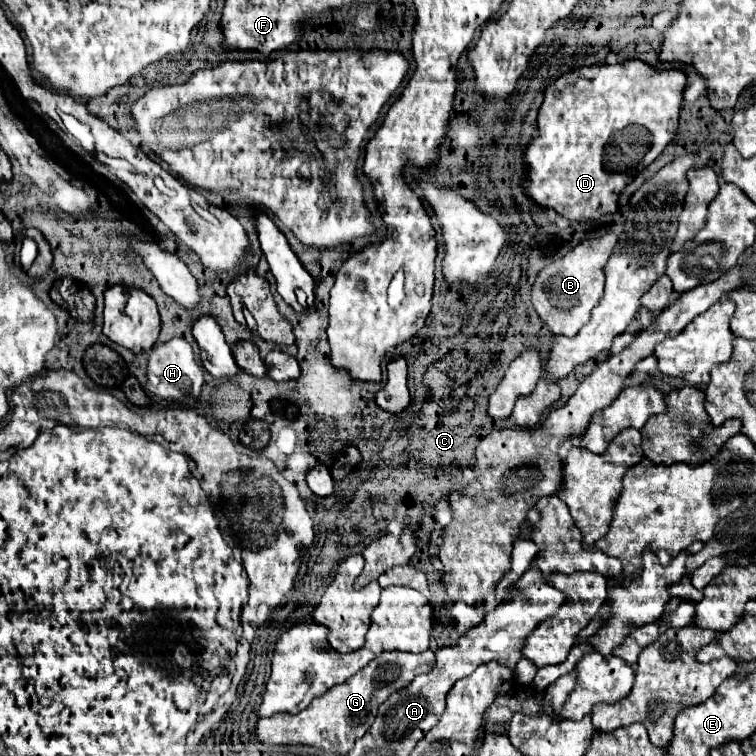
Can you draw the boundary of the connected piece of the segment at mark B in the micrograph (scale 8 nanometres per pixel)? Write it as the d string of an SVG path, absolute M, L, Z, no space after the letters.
M609 233L599 239L581 241L563 259L547 265L537 275L531 291L531 301L539 317L549 325L555 335L575 337L577 331L589 321L589 313L599 303L605 287L605 265L617 245L617 235Z

